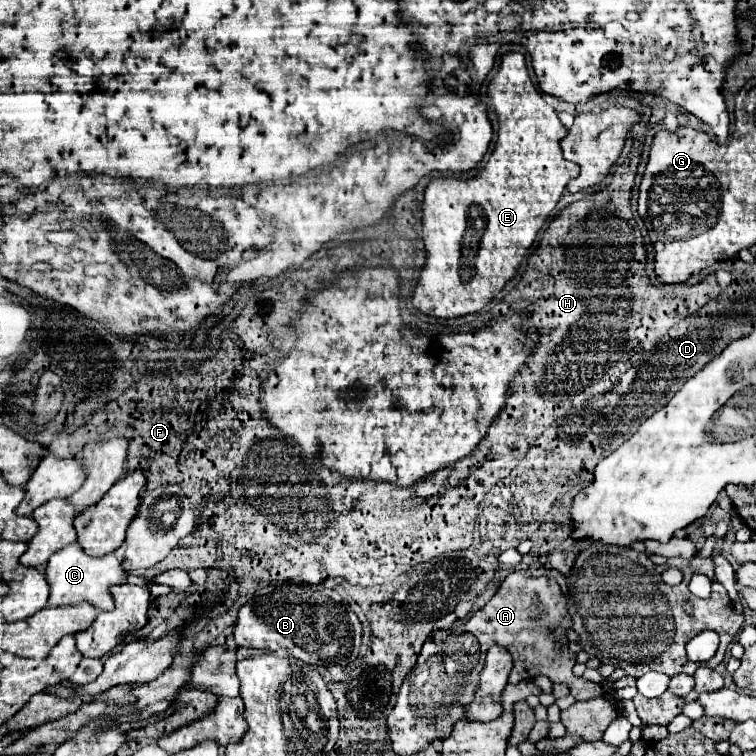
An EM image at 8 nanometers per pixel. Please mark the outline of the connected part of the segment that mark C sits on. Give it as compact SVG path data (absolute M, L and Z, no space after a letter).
M78 541L70 543L70 547L64 547L62 551L56 551L46 567L46 579L50 585L50 603L48 605L66 605L66 603L78 603L78 601L88 601L98 609L110 611L114 609L114 599L110 595L110 587L118 583L126 583L128 571L124 569L122 561L116 559L114 553L102 555L102 557L92 557L78 547Z

